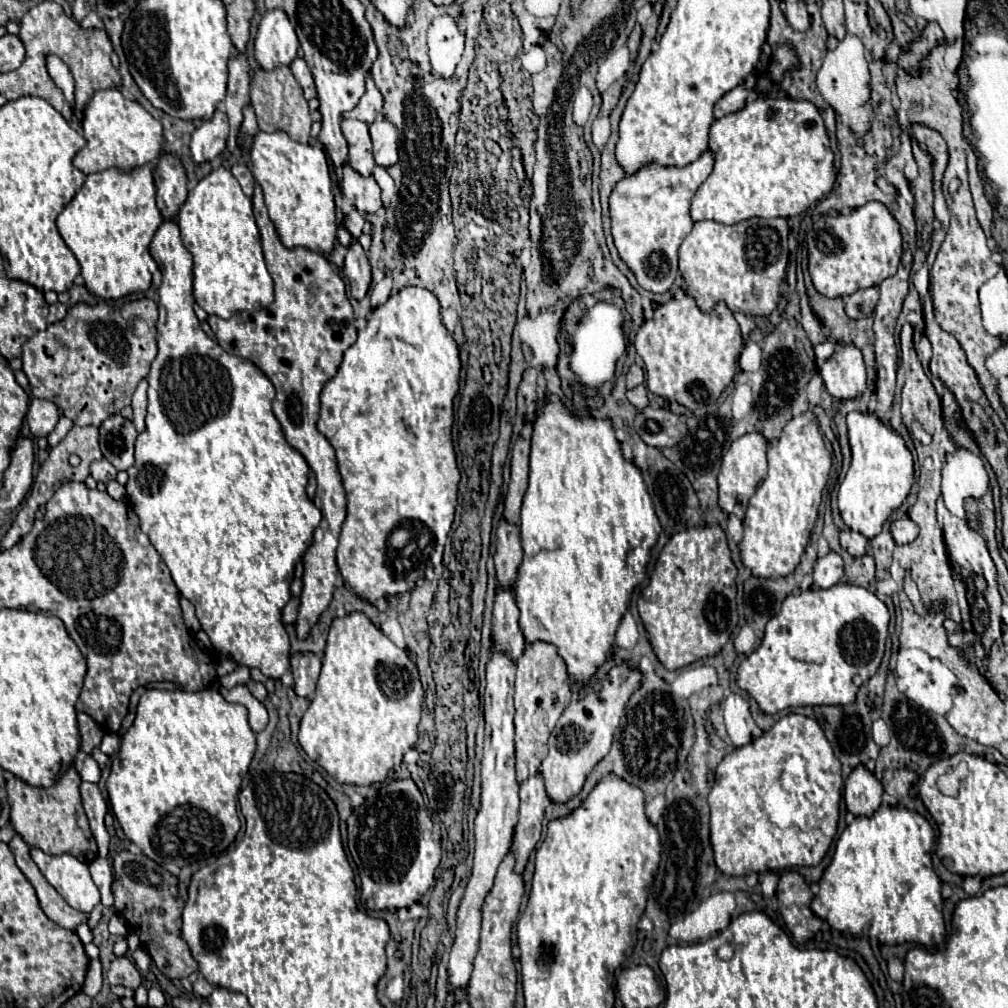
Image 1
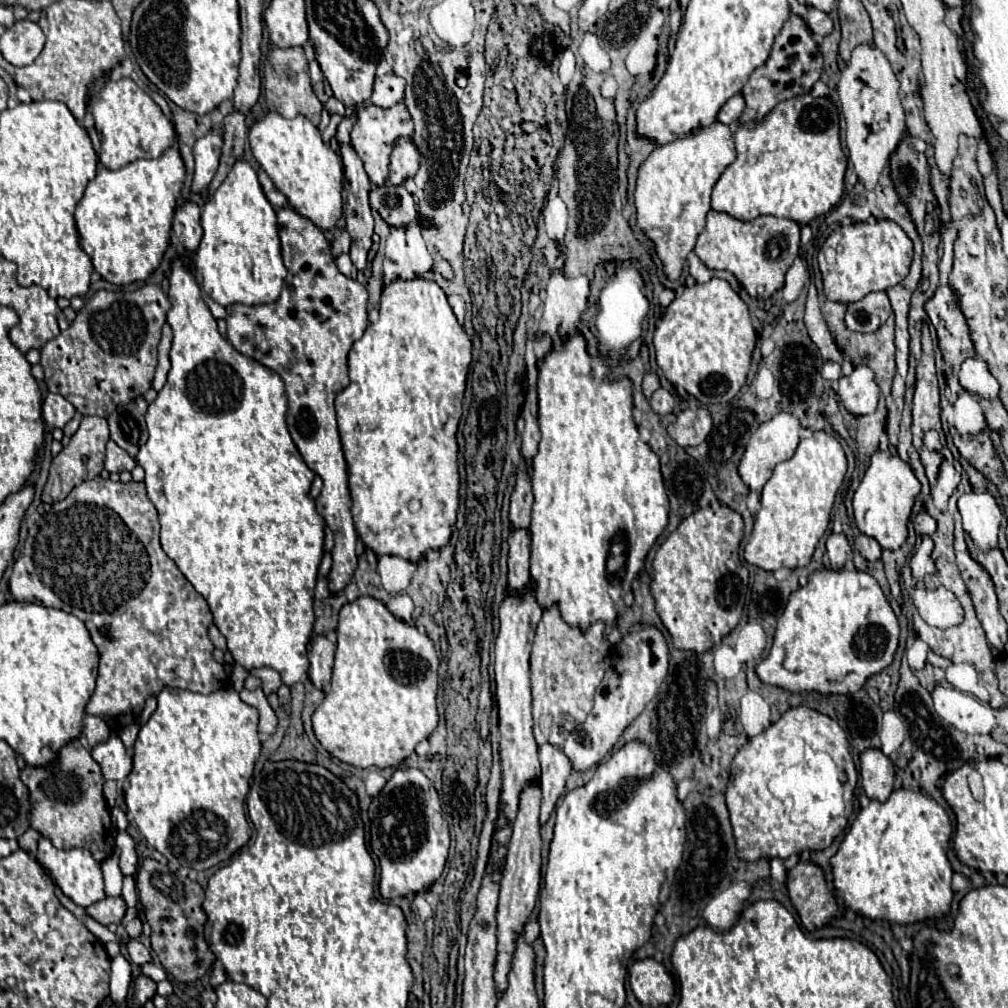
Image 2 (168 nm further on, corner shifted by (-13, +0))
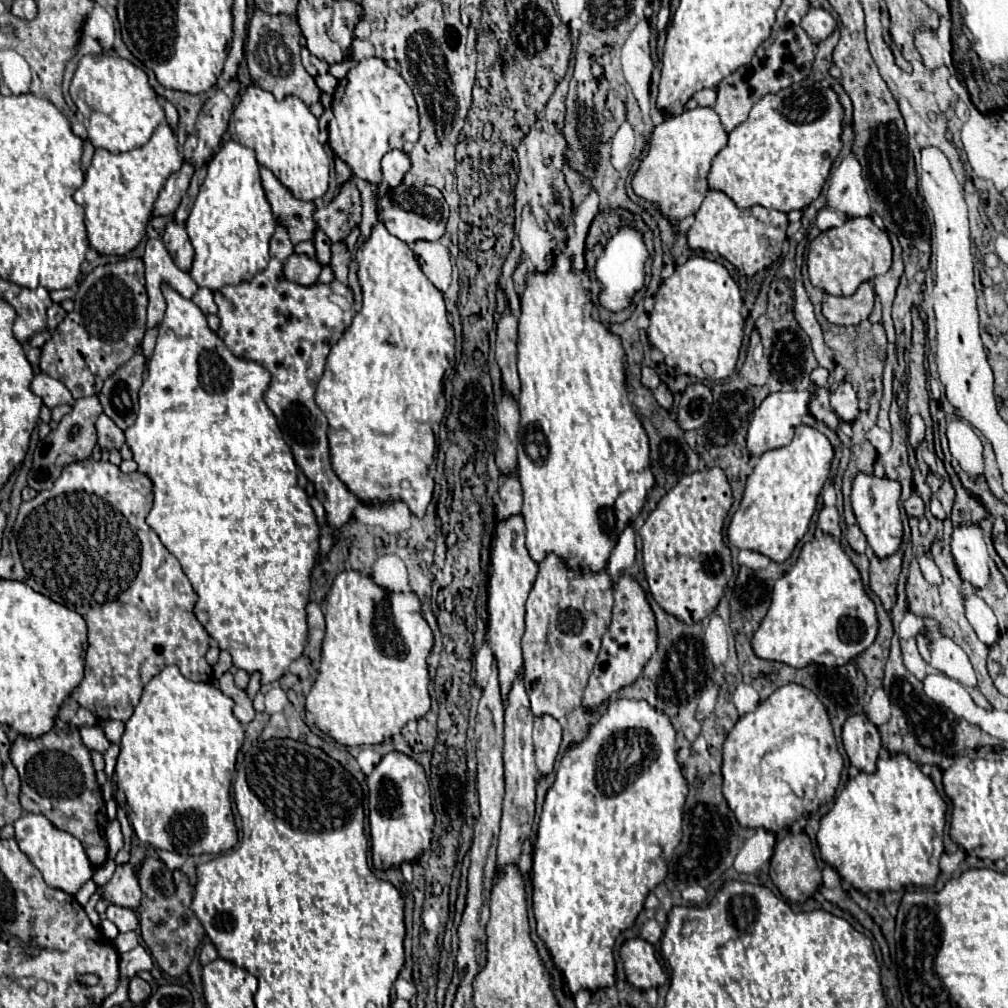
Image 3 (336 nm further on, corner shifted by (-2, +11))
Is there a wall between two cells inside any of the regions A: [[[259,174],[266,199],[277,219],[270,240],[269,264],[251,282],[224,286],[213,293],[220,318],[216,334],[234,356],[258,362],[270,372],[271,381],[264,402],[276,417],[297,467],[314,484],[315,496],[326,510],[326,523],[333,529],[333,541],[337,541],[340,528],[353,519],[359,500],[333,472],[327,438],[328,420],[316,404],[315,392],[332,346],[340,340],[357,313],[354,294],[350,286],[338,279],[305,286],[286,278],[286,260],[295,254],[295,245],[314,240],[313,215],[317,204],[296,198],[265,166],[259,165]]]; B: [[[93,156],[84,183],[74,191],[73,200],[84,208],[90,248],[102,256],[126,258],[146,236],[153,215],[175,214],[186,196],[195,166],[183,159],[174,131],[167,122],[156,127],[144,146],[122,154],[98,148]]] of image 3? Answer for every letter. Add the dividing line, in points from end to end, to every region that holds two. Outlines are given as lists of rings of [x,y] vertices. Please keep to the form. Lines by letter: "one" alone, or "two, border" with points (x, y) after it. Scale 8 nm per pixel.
A: two, border (277, 222), (280, 221), (289, 230), (289, 237), (294, 245)
B: two, border (183, 159), (179, 168), (167, 179), (159, 192), (153, 204), (153, 214)

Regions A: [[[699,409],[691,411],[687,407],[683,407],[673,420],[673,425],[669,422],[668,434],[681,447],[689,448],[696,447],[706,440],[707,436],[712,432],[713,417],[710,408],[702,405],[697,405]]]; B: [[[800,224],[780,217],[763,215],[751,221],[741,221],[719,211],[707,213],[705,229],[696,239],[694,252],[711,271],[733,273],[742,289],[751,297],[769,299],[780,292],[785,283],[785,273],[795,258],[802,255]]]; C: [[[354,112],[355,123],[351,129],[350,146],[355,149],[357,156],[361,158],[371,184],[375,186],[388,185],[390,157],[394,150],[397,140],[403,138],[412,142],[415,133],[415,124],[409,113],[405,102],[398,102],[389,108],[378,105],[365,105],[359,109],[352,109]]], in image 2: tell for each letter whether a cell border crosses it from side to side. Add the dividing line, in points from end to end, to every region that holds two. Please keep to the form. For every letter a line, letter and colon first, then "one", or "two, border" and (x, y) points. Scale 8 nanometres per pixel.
A: one
B: one
C: one

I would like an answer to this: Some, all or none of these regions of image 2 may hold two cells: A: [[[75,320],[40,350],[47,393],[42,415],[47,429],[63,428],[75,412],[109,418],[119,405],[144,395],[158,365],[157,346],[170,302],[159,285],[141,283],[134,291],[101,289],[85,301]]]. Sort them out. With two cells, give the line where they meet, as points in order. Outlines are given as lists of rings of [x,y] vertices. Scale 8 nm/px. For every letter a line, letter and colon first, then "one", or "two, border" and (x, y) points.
A: two, border (47, 392), (59, 393), (76, 411)

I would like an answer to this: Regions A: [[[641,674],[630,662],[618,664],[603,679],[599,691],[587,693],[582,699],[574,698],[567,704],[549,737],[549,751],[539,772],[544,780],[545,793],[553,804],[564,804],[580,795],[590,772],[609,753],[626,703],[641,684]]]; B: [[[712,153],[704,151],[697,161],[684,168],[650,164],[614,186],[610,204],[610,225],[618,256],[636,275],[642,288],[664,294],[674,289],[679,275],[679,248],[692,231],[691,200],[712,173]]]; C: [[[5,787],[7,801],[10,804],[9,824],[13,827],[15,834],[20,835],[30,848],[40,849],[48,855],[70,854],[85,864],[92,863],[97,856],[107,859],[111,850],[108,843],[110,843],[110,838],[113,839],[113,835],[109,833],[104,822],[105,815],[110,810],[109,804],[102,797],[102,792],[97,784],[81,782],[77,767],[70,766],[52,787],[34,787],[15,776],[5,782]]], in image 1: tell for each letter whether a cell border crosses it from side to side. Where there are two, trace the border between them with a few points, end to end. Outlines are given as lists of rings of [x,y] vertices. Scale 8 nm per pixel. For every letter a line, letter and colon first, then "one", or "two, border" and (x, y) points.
A: one
B: one
C: two, border (81, 782), (78, 785), (80, 801), (91, 835), (96, 843), (98, 855)

